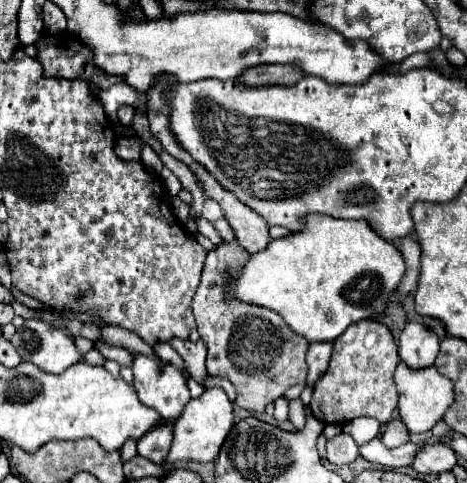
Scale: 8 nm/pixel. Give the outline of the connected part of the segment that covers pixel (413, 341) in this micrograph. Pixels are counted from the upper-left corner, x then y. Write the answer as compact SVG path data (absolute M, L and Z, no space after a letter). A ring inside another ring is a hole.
M409 321L399 337L399 357L413 369L429 367L439 353L439 337L419 321Z

